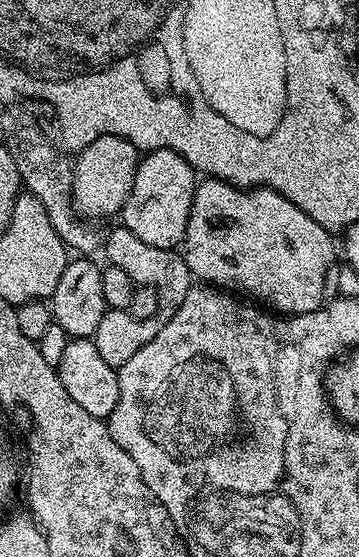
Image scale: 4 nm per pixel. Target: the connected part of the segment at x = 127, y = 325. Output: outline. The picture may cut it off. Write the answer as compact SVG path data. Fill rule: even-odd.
M117 226L109 236L105 235L102 240L102 252L107 256L132 256L132 272L136 272L137 285L153 284L154 287L160 288L160 309L153 316L144 316L139 320L133 313L128 310L109 310L104 313L102 322L98 322L98 330L95 334L95 342L98 346L98 354L106 358L106 362L111 368L120 369L176 312L176 307L183 302L188 293L188 289L193 287L194 277L188 271L188 264L184 261L183 255L179 251L170 248L159 248L150 246L147 242L142 242L138 234L134 234L128 228Z

